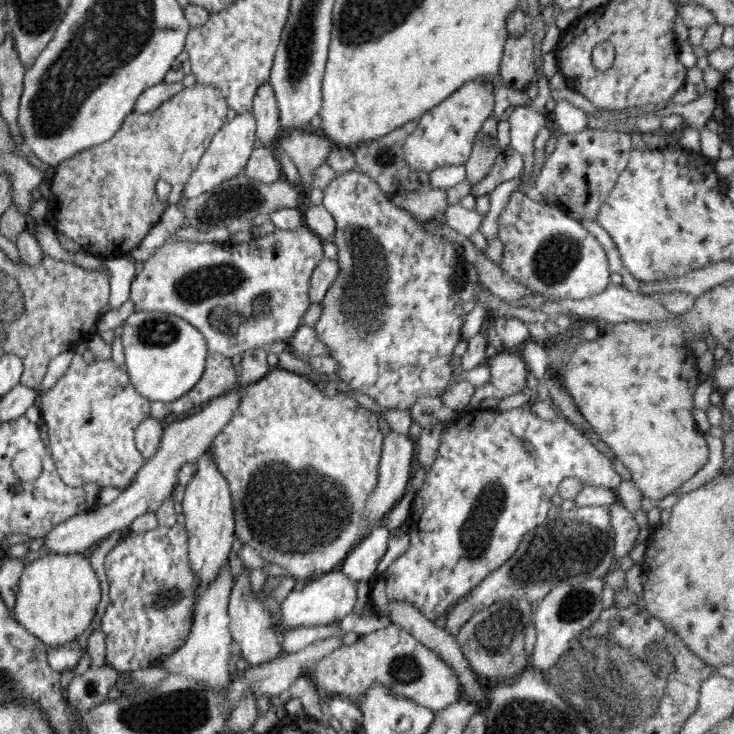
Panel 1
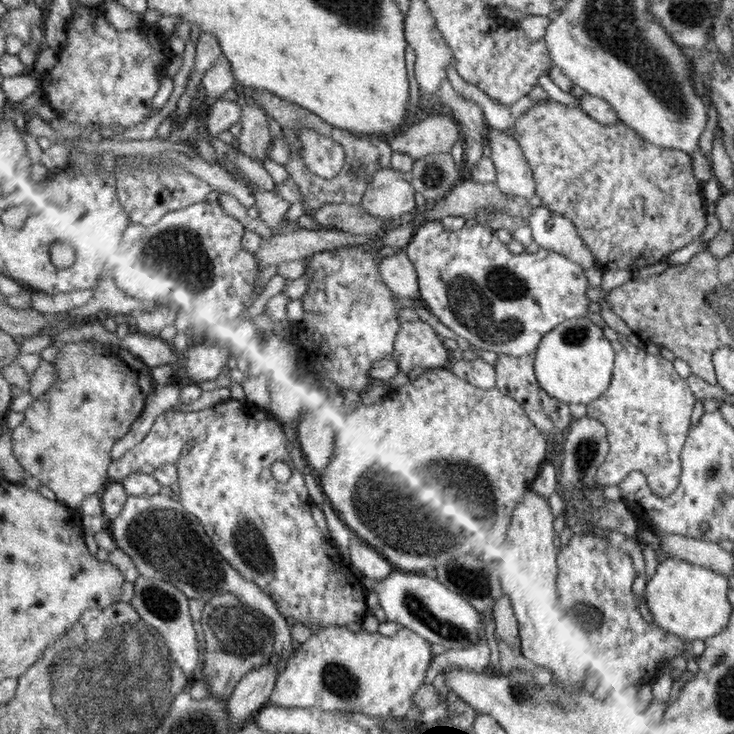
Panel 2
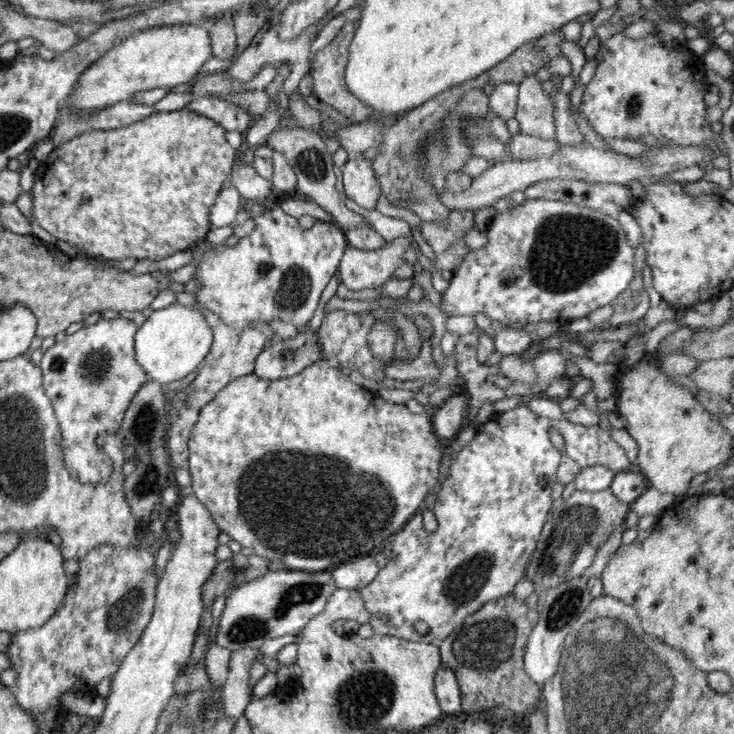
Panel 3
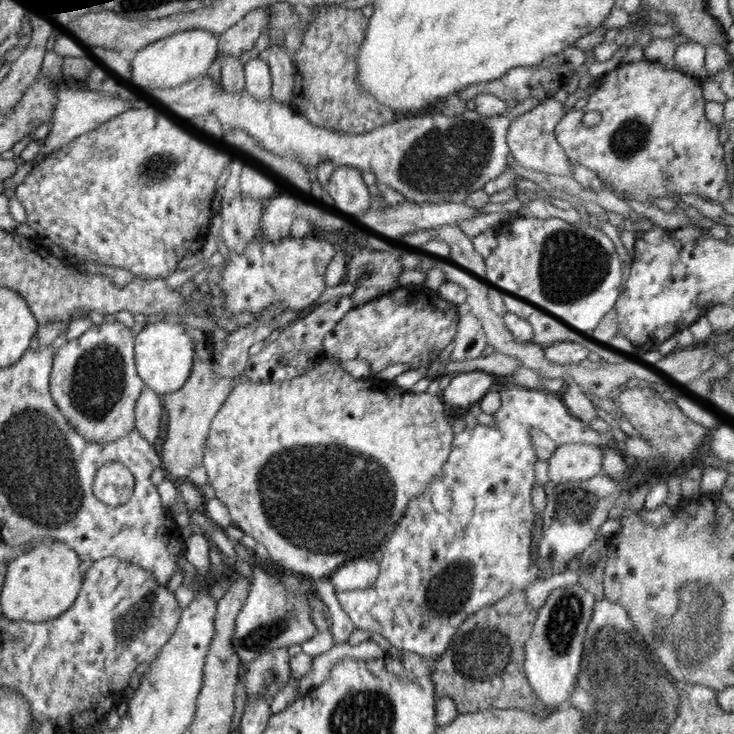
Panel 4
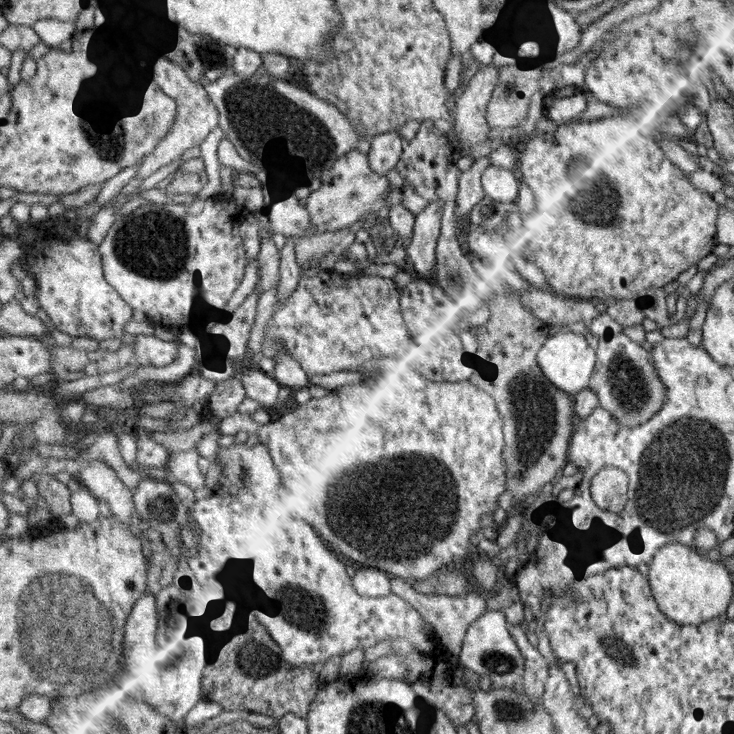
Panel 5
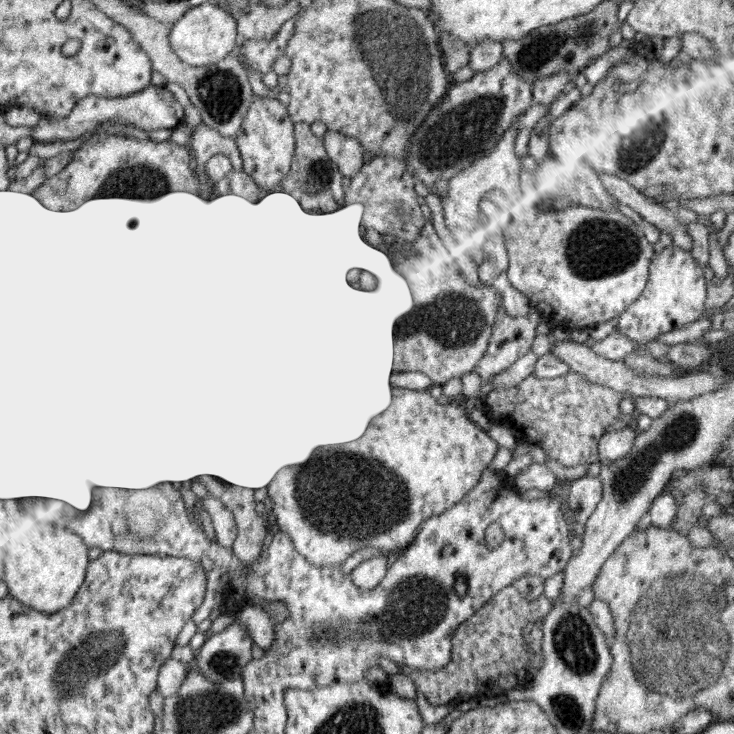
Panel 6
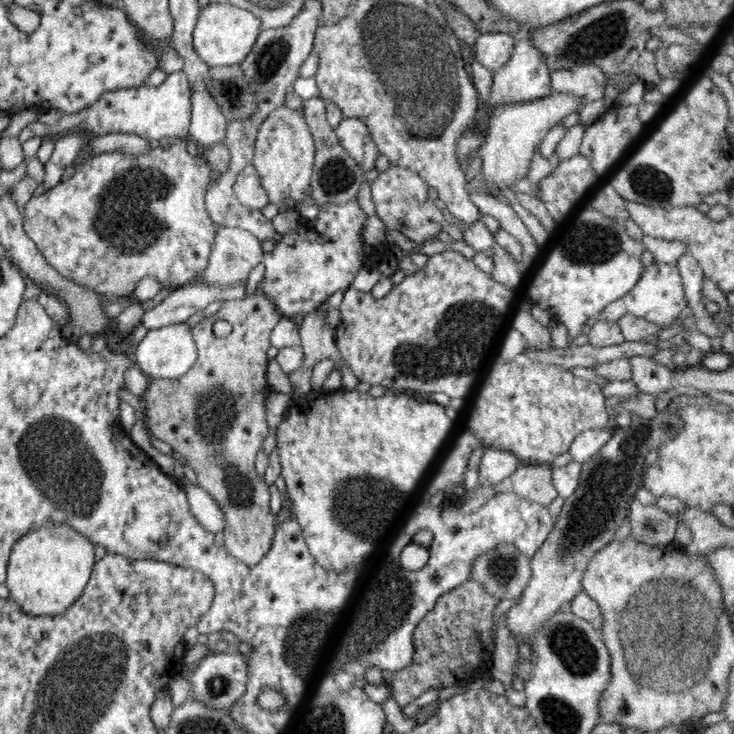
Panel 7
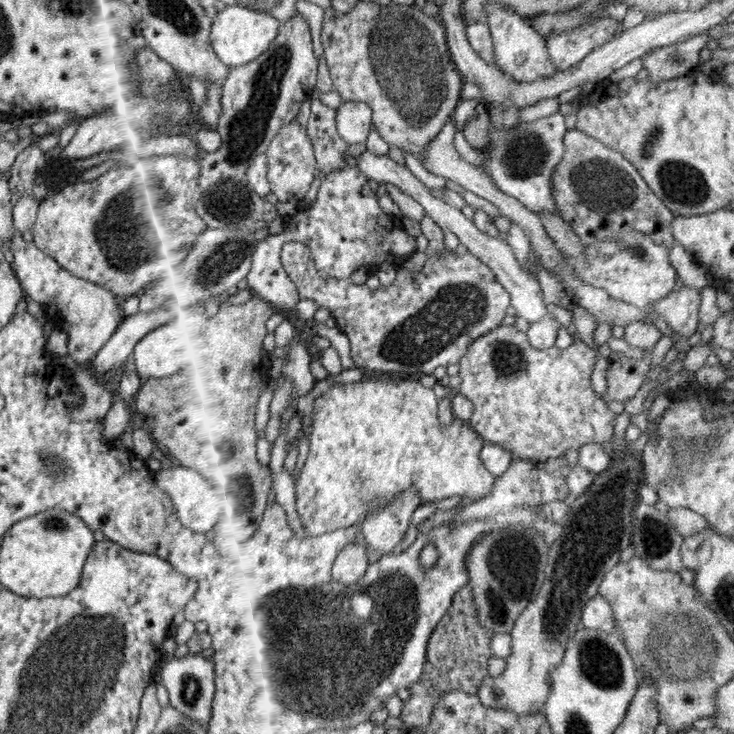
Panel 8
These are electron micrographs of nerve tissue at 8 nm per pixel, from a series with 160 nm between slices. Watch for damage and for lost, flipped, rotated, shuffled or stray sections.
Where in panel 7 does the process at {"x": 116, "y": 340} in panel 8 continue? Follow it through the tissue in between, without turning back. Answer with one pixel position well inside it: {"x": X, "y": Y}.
{"x": 184, "y": 301}

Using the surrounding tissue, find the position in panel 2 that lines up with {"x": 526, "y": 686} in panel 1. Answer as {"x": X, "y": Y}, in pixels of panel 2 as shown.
{"x": 201, "y": 680}

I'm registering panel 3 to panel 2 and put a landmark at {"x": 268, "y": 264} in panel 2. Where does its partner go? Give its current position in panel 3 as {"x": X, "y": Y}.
{"x": 465, "y": 268}

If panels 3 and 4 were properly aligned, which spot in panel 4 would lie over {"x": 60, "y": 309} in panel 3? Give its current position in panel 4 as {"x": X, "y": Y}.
{"x": 56, "y": 315}

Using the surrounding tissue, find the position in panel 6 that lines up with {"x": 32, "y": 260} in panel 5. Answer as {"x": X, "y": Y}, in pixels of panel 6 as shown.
{"x": 712, "y": 261}

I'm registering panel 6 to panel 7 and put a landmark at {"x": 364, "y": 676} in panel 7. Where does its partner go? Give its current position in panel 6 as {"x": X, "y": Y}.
{"x": 392, "y": 687}

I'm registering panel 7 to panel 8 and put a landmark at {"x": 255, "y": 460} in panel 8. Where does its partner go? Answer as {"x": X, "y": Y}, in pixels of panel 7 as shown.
{"x": 262, "y": 471}

